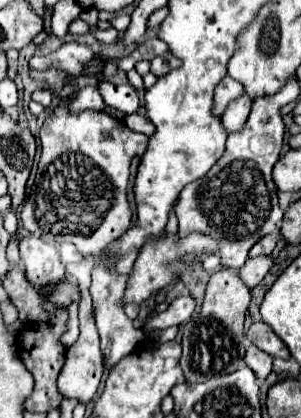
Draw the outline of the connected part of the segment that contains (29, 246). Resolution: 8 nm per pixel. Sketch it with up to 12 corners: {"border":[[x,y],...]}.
{"border":[[22,237],[20,261],[28,281],[42,289],[66,273],[58,249]]}

